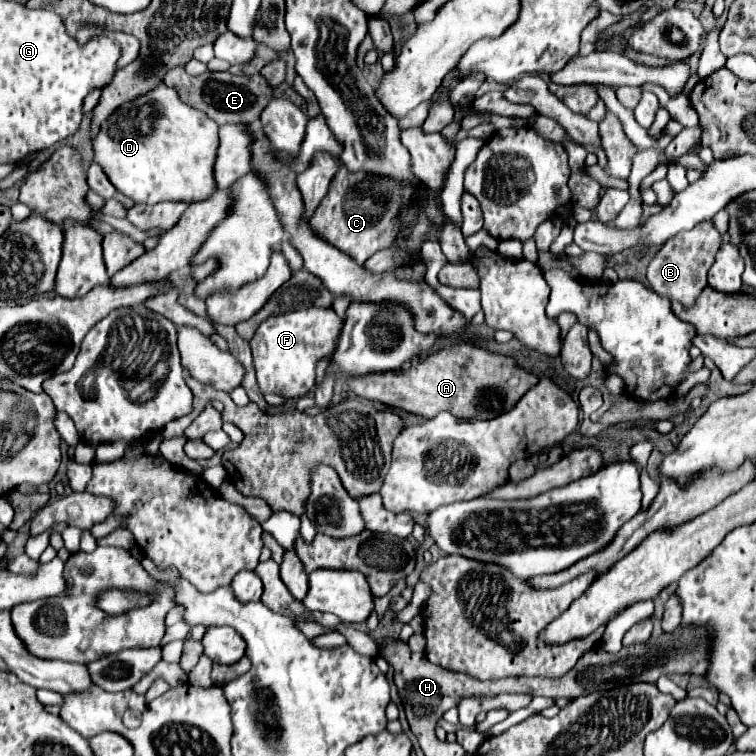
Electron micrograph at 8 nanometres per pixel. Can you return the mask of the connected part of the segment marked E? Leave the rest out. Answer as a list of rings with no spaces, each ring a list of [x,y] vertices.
[[[176,67],[172,69],[166,77],[164,77],[164,85],[174,87],[182,101],[186,101],[188,105],[194,105],[196,109],[202,109],[204,113],[208,113],[208,117],[214,117],[214,121],[218,121],[218,125],[226,125],[226,123],[256,123],[260,119],[262,109],[270,103],[274,89],[268,85],[268,81],[256,73],[256,75],[232,75],[228,71],[206,71],[198,77],[192,77],[186,73],[184,67]]]

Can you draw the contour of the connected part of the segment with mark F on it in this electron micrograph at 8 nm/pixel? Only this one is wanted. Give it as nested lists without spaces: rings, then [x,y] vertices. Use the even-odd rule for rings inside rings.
[[[308,307],[270,317],[262,323],[252,341],[252,357],[260,391],[278,393],[286,399],[298,399],[316,385],[316,365],[336,349],[344,319],[332,307]]]

